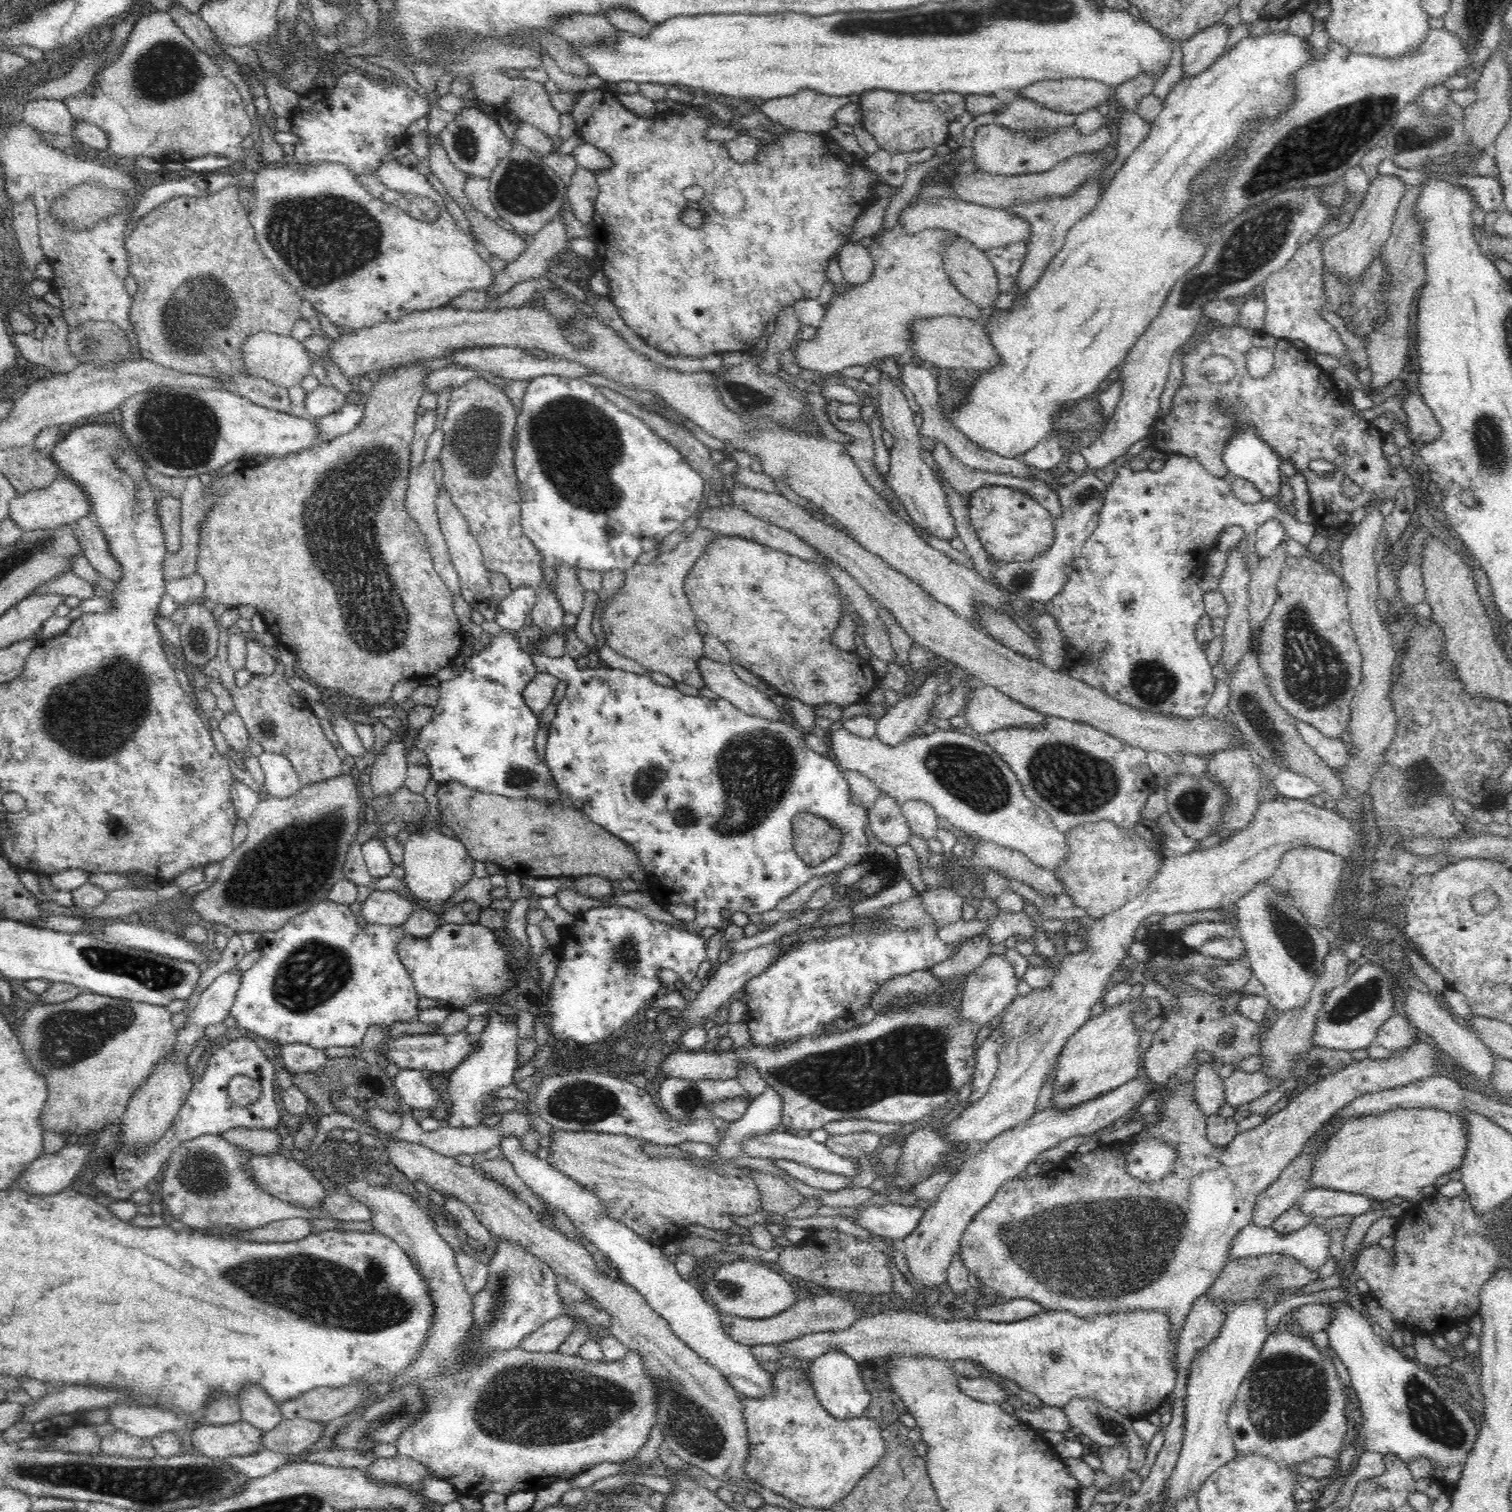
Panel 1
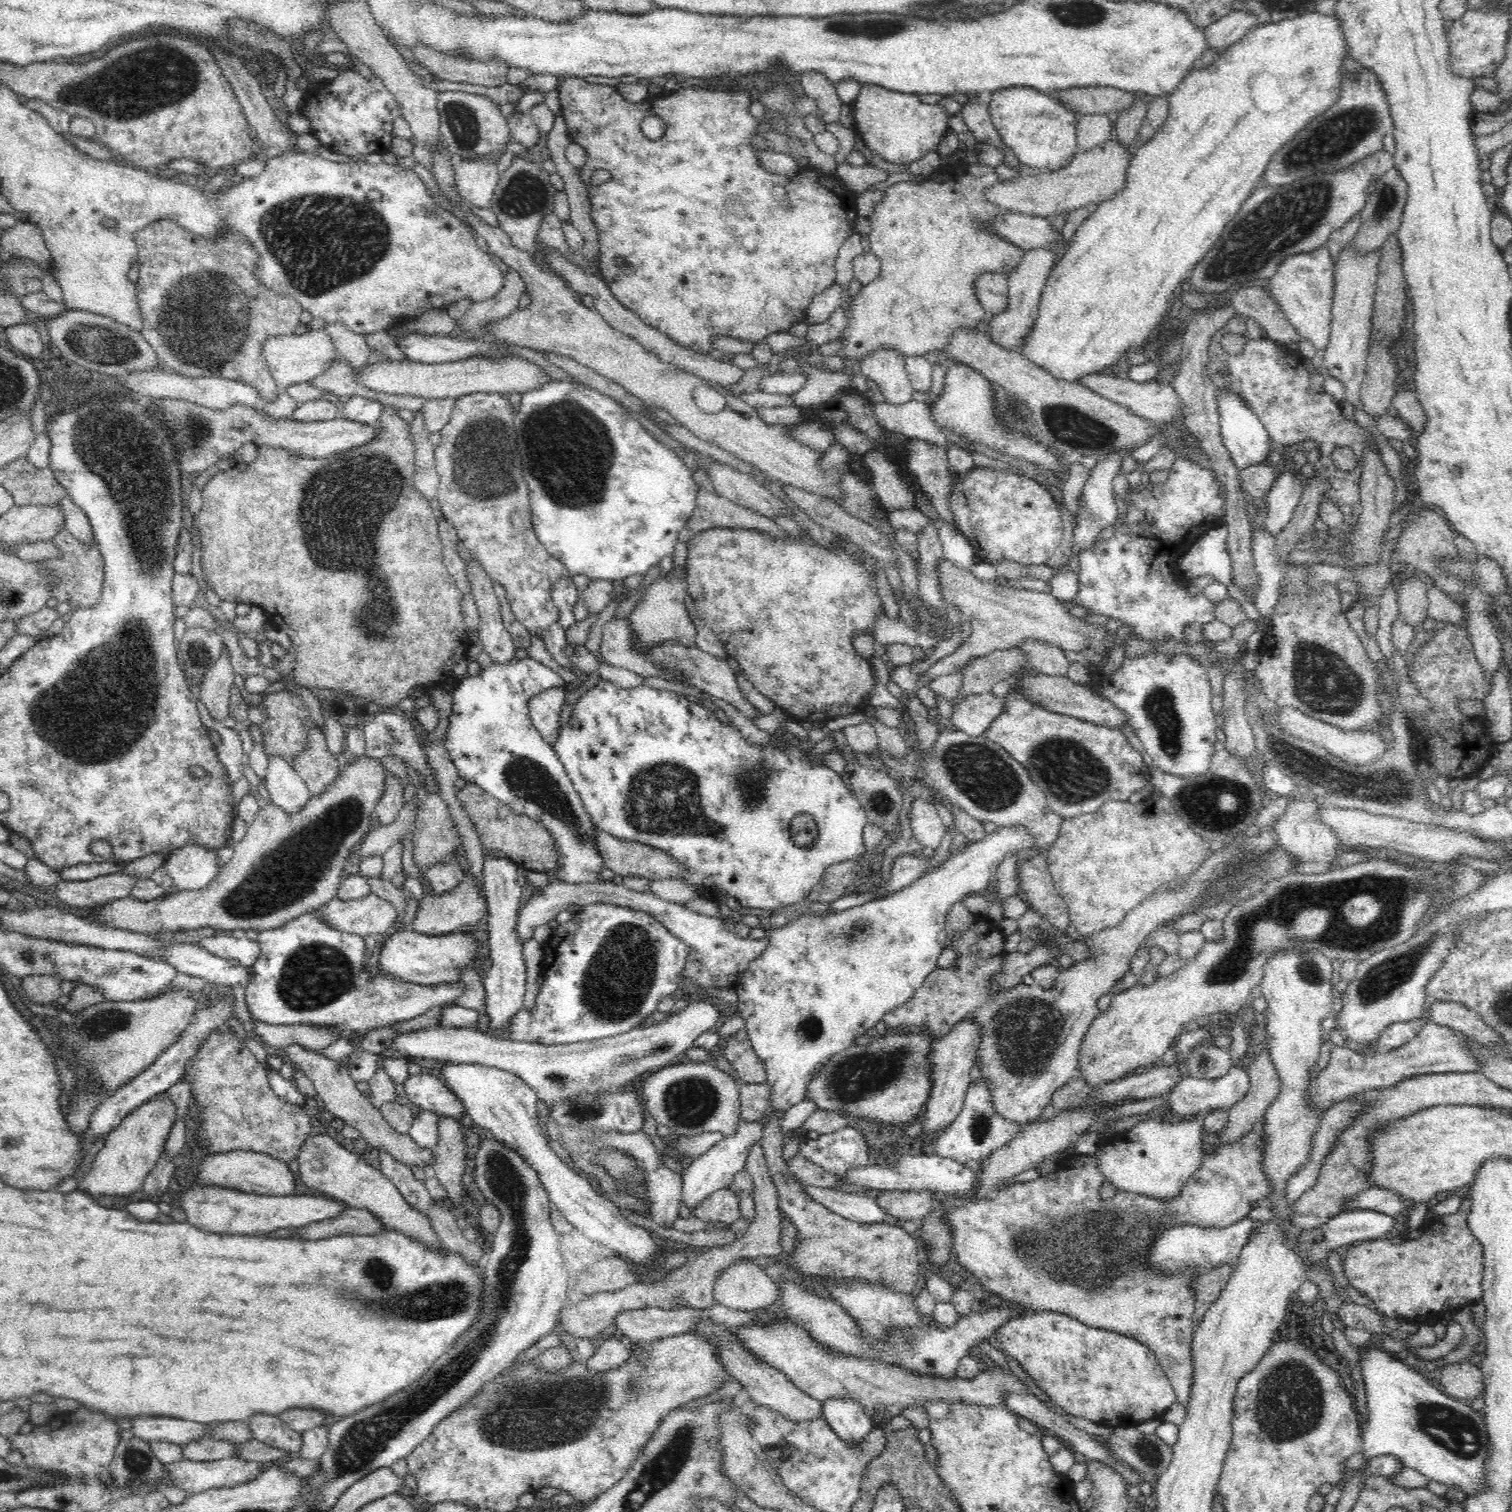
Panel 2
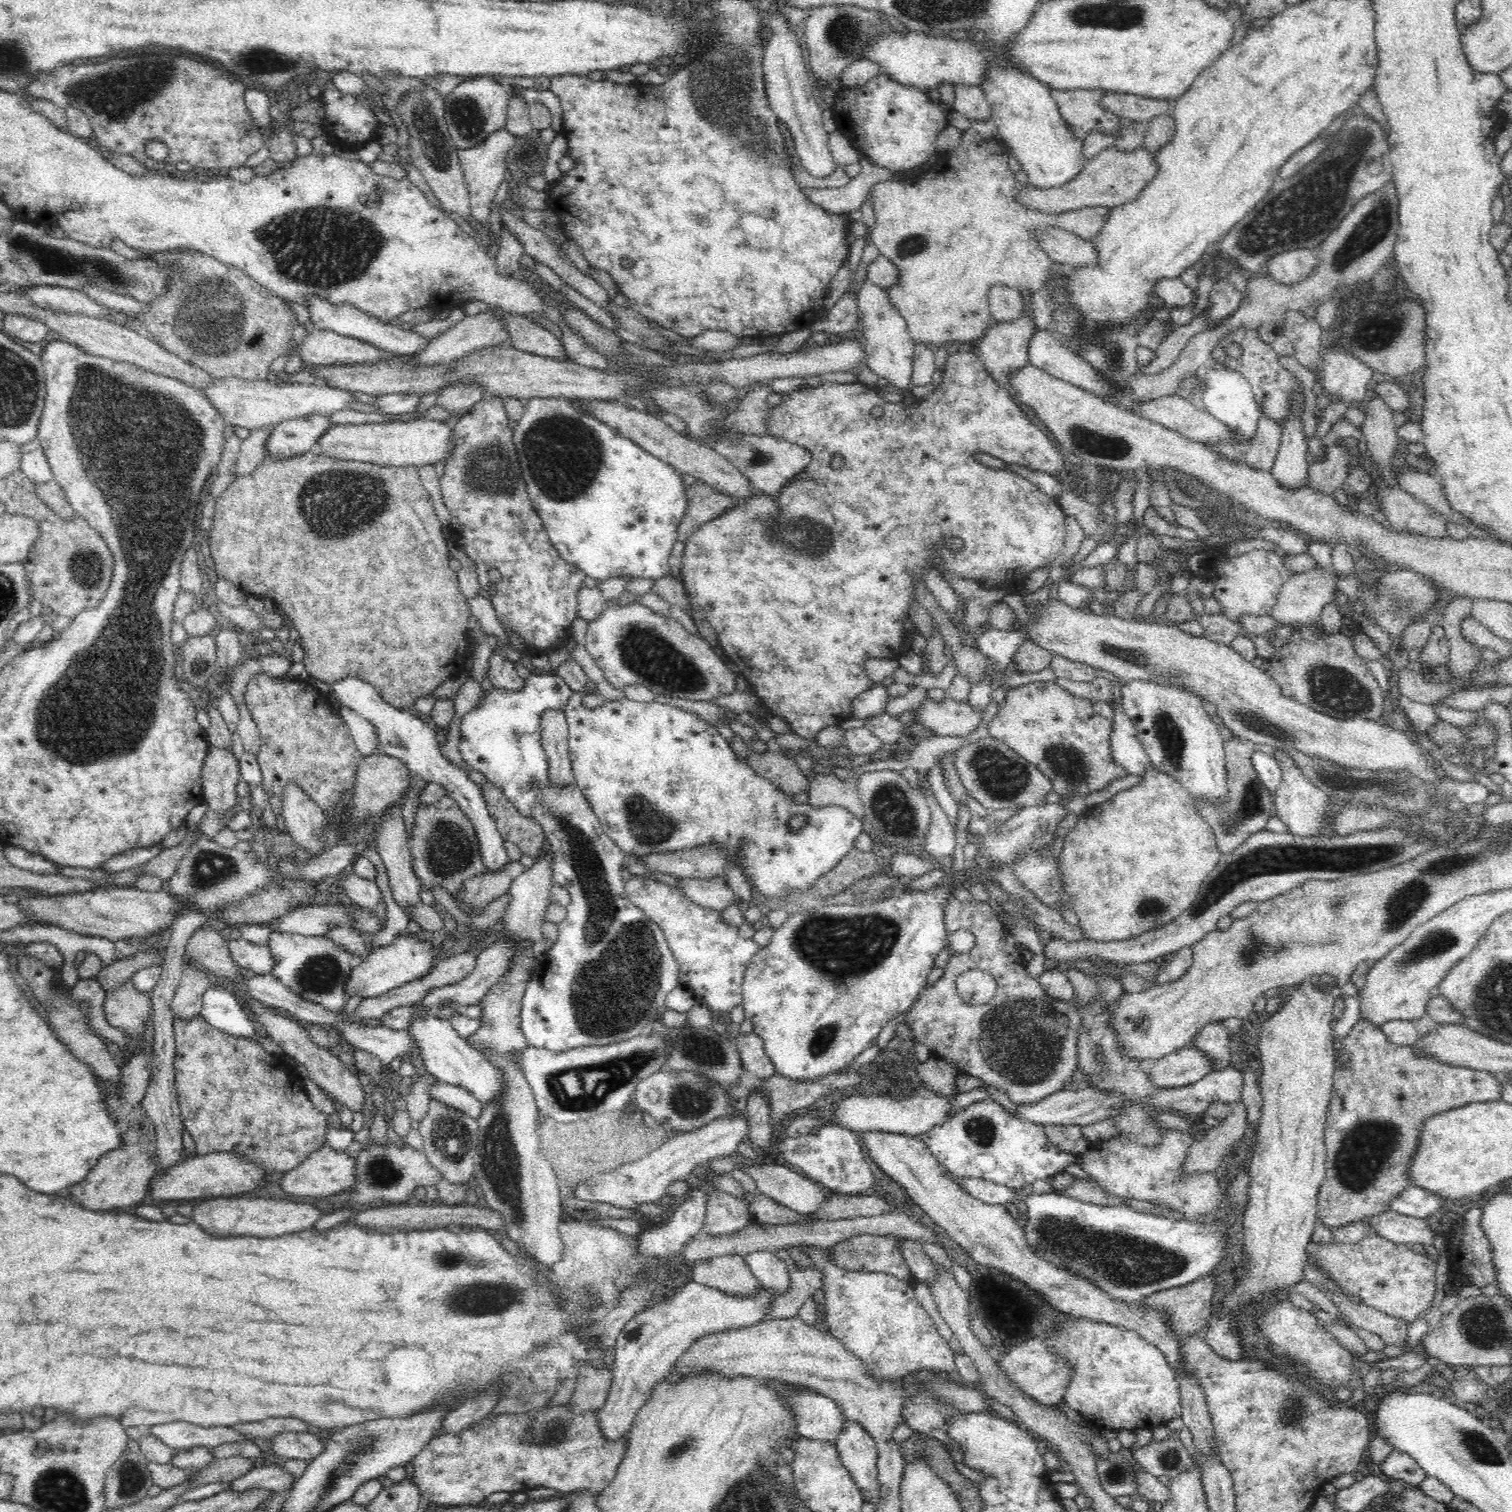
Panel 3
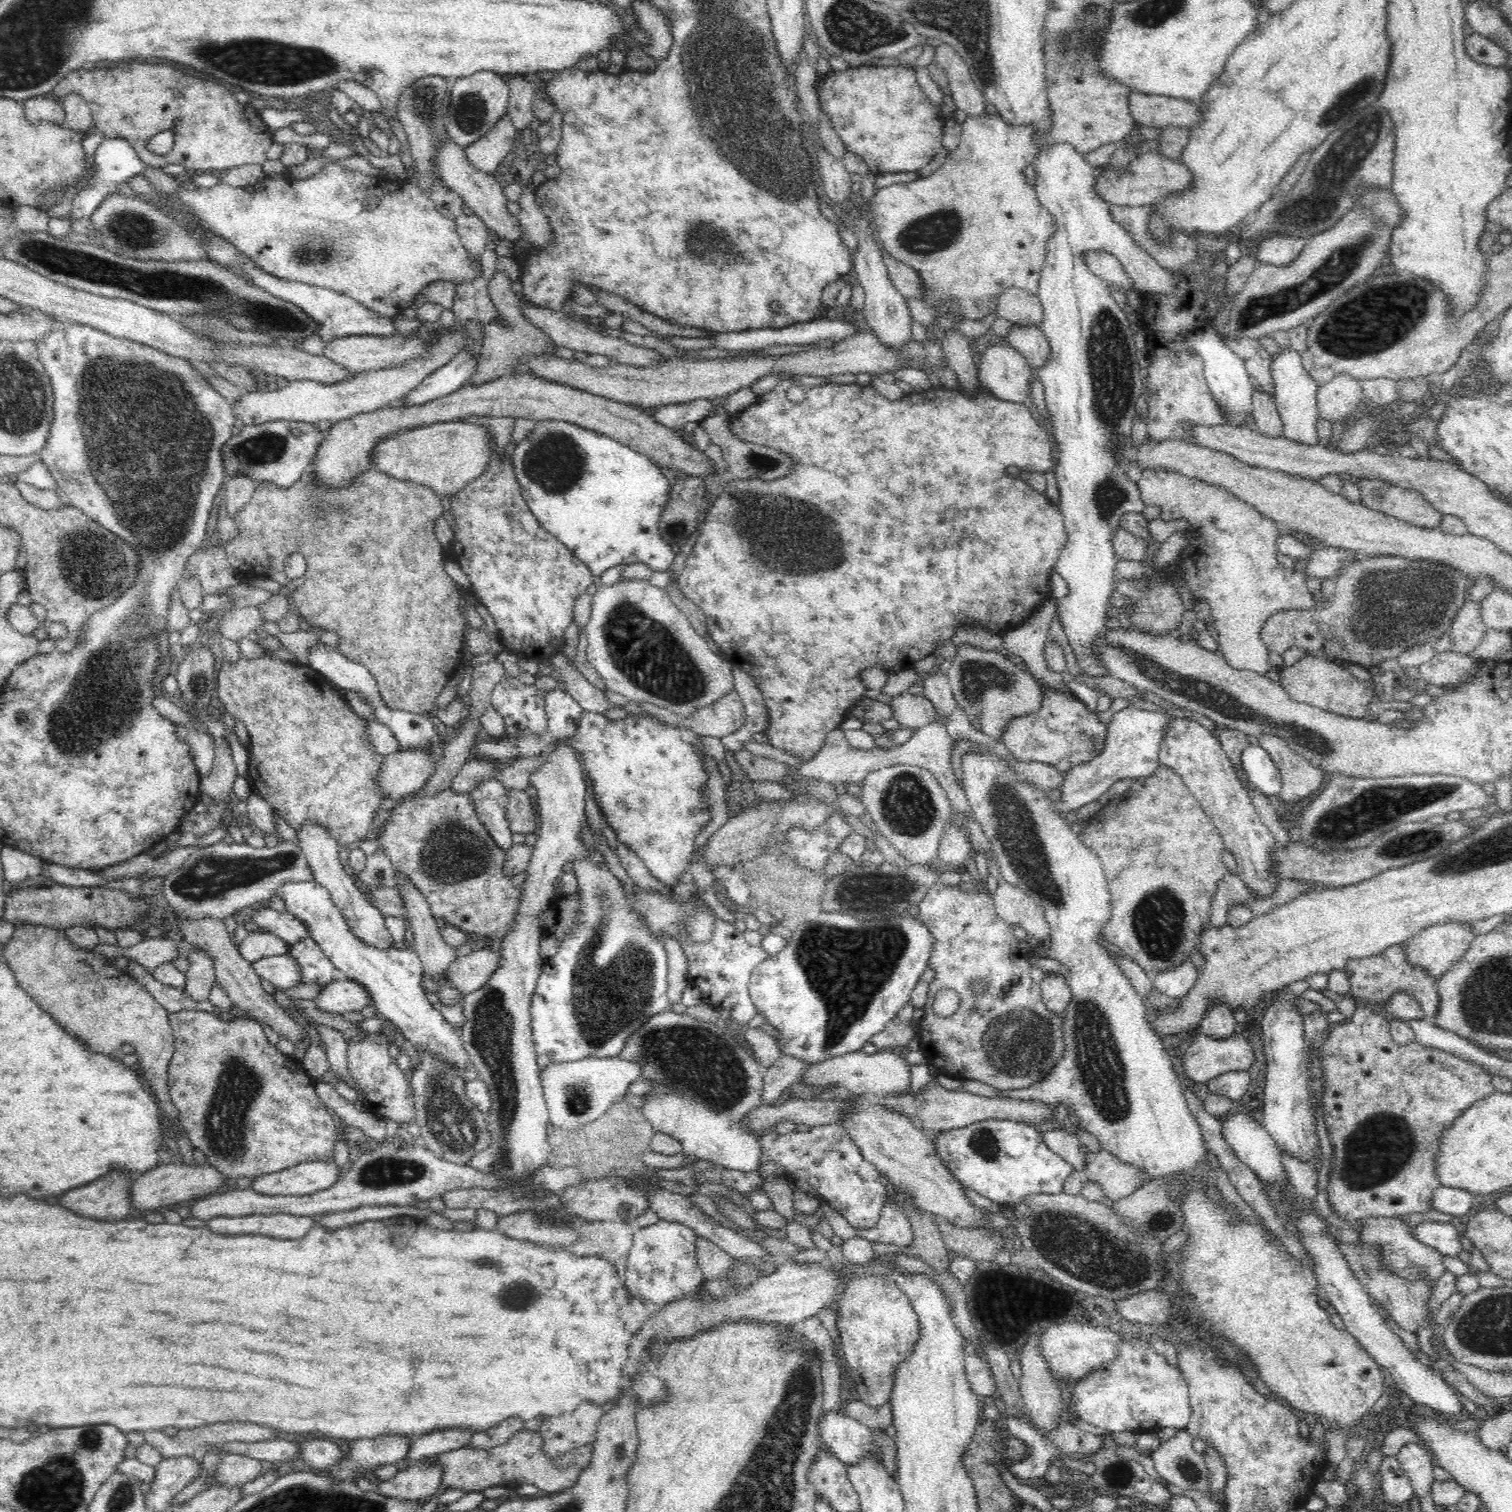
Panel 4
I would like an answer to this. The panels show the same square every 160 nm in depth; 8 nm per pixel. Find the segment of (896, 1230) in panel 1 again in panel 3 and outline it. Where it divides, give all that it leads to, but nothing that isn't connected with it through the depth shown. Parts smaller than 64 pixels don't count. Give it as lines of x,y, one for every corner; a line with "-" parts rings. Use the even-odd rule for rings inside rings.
779,1161
763,1165
742,1163
741,1169
756,1180
757,1194
769,1196
800,1214
813,1213
832,1194
831,1191
824,1193
818,1183

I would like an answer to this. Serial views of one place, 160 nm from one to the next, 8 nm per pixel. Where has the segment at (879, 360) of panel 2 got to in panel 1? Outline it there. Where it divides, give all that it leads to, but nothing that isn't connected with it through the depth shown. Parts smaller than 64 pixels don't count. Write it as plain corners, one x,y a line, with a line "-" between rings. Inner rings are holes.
886,372
880,374
879,408
883,417
882,426
895,439
894,447
889,452
887,483
898,495
900,502
918,528
922,528
930,536
946,539
949,542
950,538
956,536
955,518
948,507
948,499
940,481
935,478
932,469
922,457
919,420
908,406
902,389

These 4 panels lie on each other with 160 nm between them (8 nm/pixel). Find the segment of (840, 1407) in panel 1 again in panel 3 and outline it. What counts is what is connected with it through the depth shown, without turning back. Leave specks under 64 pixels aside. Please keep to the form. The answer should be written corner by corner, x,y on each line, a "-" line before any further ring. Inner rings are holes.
846,1420
835,1444
844,1468
862,1491
865,1502
880,1506
882,1491
878,1481
877,1444
861,1424

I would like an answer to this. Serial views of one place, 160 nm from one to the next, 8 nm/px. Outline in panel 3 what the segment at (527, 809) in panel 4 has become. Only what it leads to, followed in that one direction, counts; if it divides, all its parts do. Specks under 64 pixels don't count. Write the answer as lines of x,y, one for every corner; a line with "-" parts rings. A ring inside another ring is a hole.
487,782
483,785
483,795
504,841
518,845
521,853
534,861
540,858
548,846
541,825
520,814
498,786

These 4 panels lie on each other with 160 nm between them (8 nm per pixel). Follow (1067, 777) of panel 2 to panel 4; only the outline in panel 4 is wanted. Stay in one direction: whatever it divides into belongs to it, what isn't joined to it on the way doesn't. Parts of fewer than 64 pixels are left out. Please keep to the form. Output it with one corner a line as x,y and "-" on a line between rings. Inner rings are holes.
1048,688
1042,692
1040,710
1010,720
1000,742
1019,760
1049,764
1068,773
1072,767
1097,757
1106,737
1107,725
1073,693
1063,694

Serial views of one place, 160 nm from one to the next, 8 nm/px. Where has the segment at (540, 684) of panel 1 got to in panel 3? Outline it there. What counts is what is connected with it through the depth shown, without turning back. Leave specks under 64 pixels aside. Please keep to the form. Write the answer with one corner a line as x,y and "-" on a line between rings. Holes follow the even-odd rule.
564,710
544,712
540,720
540,729
552,787
560,789
576,784
568,750
569,732

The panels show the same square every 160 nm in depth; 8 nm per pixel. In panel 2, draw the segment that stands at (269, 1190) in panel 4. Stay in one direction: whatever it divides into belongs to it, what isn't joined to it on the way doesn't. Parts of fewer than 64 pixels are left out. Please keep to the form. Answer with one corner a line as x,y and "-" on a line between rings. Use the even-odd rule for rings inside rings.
326,1133
308,1136
308,1140
304,1140
302,1144
297,1160
299,1171
296,1177
310,1192
327,1194
336,1200
344,1201
350,1207
366,1209
380,1217
382,1228
404,1233
430,1249
438,1249
440,1252
440,1249
444,1248
433,1231
428,1215
412,1207
381,1169
372,1167
354,1151
347,1150

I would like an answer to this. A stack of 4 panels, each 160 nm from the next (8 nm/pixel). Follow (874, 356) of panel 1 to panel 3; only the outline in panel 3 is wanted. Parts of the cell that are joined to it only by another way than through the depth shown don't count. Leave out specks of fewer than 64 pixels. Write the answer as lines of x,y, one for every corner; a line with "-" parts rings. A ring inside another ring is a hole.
970,127
963,131
963,135
960,144
954,149
948,152
948,154
941,155
936,160
933,167
928,167
923,172
908,178
900,178
900,180
887,180
874,184
870,189
870,200
872,201
873,211
875,214
875,226
868,235
868,240
871,244
876,246
879,250
879,254
892,261
896,267
898,267
898,281
892,286
892,288
886,288
889,300
893,303
893,306
897,309
900,315
906,320
908,326
909,336
913,342
920,342
926,344
932,348
942,347
946,345
957,345
964,342
970,342
987,334
990,329
990,325
993,323
991,319
990,304
988,301
988,292
994,284
1004,284
1010,288
1018,289
1018,291
1028,291
1028,293
1036,294
1042,290
1042,286
1047,282
1048,274
1052,270
1053,260
1044,252
1044,249
1040,247
1038,243
1038,237
1036,236
1036,230
1042,230
1046,226
1057,226
1063,228
1068,232
1073,232
1075,235
1082,237
1086,240
1091,240
1098,232
1100,228
1108,222
1108,216
1110,216
1110,210
1106,208
1094,208
1086,207
1083,209
1063,212
1062,214
1044,213
1040,210
1034,210
1026,207
1018,201
1018,194
1026,188
1026,183
1018,183
1016,181
1016,173
1008,168
1008,158
1012,156
1010,148
1003,143
998,136
993,138
981,138
978,132

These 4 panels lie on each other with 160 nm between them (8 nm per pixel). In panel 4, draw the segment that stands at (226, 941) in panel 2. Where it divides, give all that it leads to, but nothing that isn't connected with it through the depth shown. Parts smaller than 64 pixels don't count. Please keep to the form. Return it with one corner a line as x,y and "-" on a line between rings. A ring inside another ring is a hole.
288,953
260,958
251,965
260,978
269,980
279,990
300,985
300,965

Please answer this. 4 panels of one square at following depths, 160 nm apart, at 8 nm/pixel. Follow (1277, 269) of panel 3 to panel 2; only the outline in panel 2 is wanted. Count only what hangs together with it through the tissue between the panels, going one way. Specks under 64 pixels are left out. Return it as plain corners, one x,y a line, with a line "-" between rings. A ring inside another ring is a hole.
1326,244
1283,260
1267,289
1301,337
1308,338
1318,351
1326,349
1331,334
1334,293
1334,263

